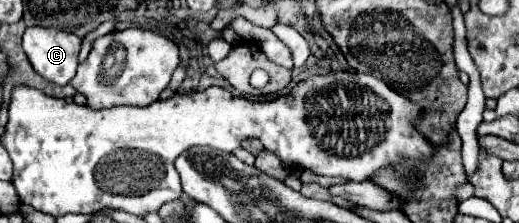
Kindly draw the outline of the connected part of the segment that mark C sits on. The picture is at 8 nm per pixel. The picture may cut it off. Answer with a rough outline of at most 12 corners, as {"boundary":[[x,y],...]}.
{"boundary":[[27,27],[23,49],[43,79],[67,85],[77,35]]}

